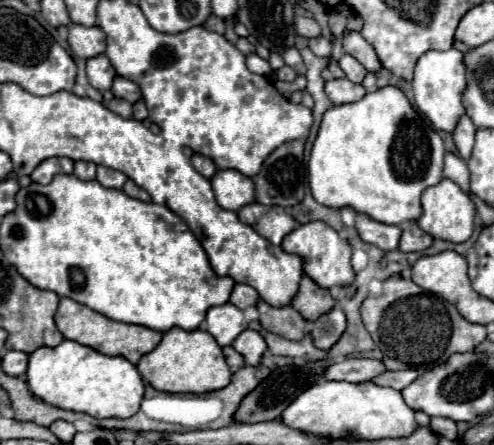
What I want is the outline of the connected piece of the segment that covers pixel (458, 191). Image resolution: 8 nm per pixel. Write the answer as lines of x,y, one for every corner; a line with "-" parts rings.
444,178
440,184
426,188
422,194
422,208
424,208
424,214
420,216
418,226
432,238
440,238
448,242
466,242
472,236
476,206
472,198
452,180

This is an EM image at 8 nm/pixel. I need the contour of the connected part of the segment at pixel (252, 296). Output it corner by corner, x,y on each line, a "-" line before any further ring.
236,284
232,290
232,296
230,296
230,302
234,306
240,306
240,310
246,310
248,306
256,306
258,300
260,300
260,296
248,284

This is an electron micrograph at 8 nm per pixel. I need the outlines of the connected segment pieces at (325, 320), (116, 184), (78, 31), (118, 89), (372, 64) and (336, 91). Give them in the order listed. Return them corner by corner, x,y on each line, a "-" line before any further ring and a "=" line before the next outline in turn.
336,306
336,308
332,308
328,314
320,316
320,318
314,322
310,336
312,336
312,342
314,342
316,348
320,348
320,350
330,350
330,348
340,340
340,336
344,334
344,330
346,330
346,316
344,316
344,312
=
98,166
98,176
96,180
104,186
104,188
116,188
120,190
126,182
126,176
118,170
112,170
112,168
106,168
106,166
=
72,24
68,44
76,56
88,60
106,50
106,34
98,26
86,28
80,24
=
116,76
116,78
114,78
112,92
114,92
116,98
124,98
124,100
128,100
130,104
134,104
134,102
138,102
138,100
142,98
140,88
136,86
136,82
132,82
132,80
128,80
128,78
122,78
122,76
=
350,32
346,36
342,36
342,48
346,54
354,56
370,74
378,74
382,64
374,52
374,48
358,34
358,32
=
338,78
326,82
326,94
334,104
350,104
364,98
366,90
362,84
354,84
348,78

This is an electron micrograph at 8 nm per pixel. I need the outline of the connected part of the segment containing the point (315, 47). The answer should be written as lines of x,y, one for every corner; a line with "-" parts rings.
322,36
310,40
310,50
320,58
332,58
332,44

